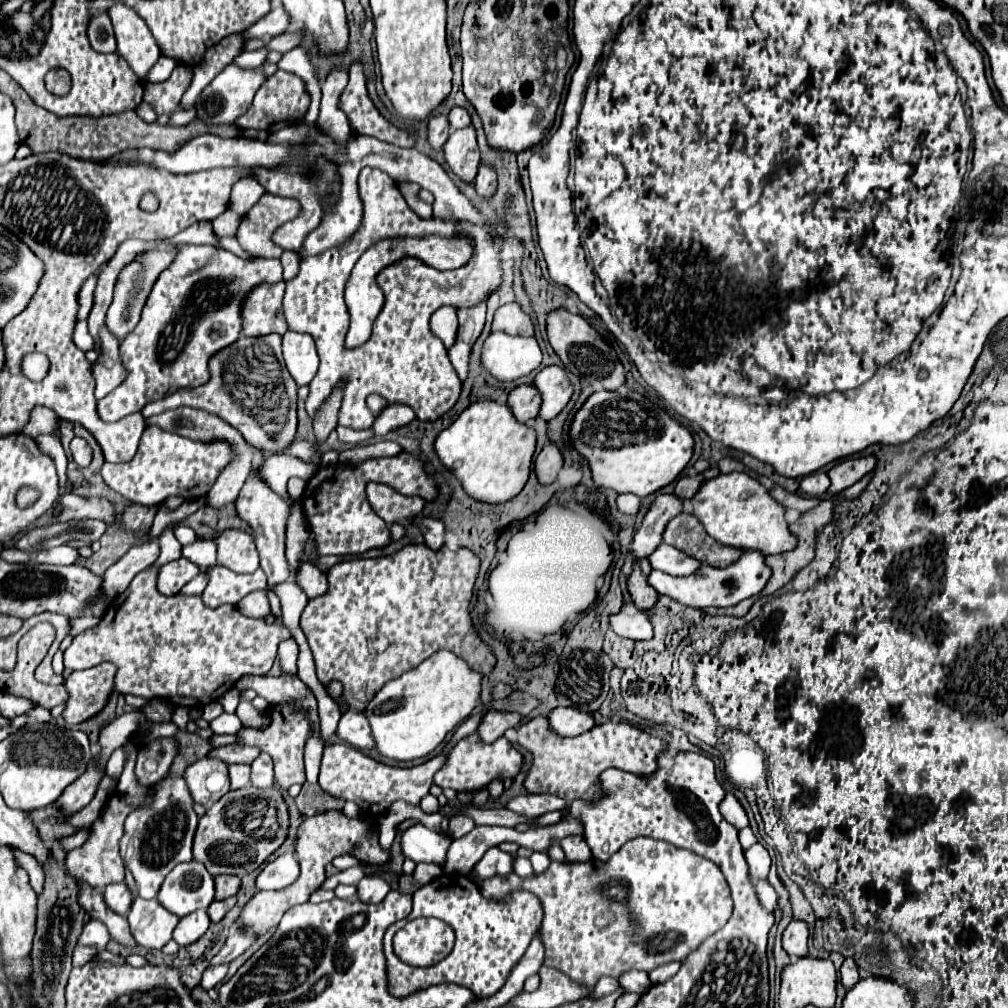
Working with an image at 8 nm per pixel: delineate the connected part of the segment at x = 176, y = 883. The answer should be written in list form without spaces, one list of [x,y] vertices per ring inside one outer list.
[[[191,860],[175,866],[169,872],[157,894],[157,900],[169,912],[181,918],[201,908],[207,910],[207,906],[213,902],[213,894],[213,876],[201,862]]]

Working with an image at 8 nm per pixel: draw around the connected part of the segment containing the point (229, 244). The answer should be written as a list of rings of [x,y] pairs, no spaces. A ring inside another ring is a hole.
[[[215,236],[217,238],[217,242],[219,242],[219,246],[221,248],[225,248],[225,250],[231,250],[233,254],[237,254],[237,256],[243,256],[243,258],[251,258],[251,254],[247,254],[239,244],[237,244],[237,240],[235,238],[221,238],[221,236]]]

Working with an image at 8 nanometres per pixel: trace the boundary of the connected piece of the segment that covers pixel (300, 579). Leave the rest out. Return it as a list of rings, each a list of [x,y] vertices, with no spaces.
[[[299,560],[299,568],[295,572],[295,582],[297,586],[301,586],[305,590],[305,594],[309,598],[315,598],[315,596],[321,596],[325,590],[327,590],[327,578],[325,574],[313,566],[309,560]]]

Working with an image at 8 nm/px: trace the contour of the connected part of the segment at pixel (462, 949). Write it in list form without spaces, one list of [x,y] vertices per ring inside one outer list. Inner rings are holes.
[[[441,874],[433,882],[425,884],[413,894],[413,910],[411,914],[395,922],[387,928],[385,932],[385,956],[387,956],[387,970],[391,976],[391,994],[393,996],[407,996],[413,990],[427,988],[433,984],[443,984],[443,982],[453,982],[459,986],[471,988],[475,996],[479,998],[489,998],[493,996],[507,980],[511,968],[519,962],[527,946],[531,944],[533,936],[537,934],[541,926],[543,910],[539,900],[531,892],[515,892],[513,896],[507,898],[507,902],[493,902],[481,896],[477,884],[469,880],[467,876],[461,874]],[[421,916],[435,916],[445,920],[457,934],[455,948],[451,954],[441,960],[439,964],[417,968],[409,966],[403,960],[399,960],[393,952],[393,936],[397,930],[405,926],[411,918],[421,918]]]

